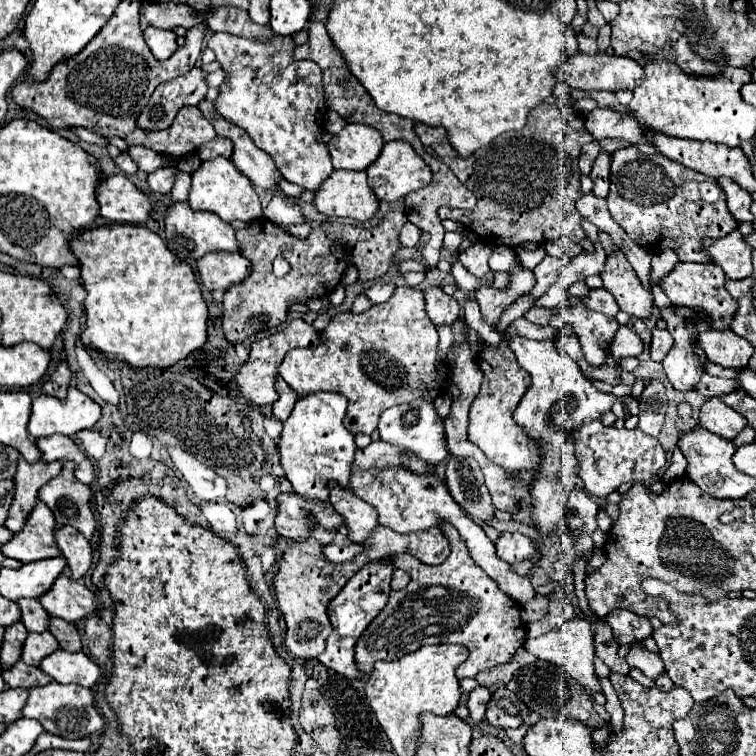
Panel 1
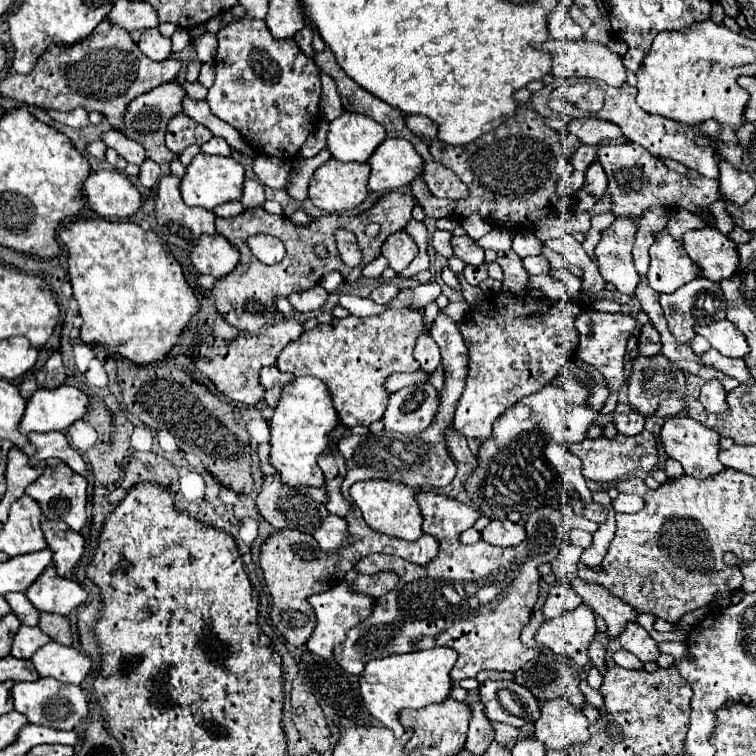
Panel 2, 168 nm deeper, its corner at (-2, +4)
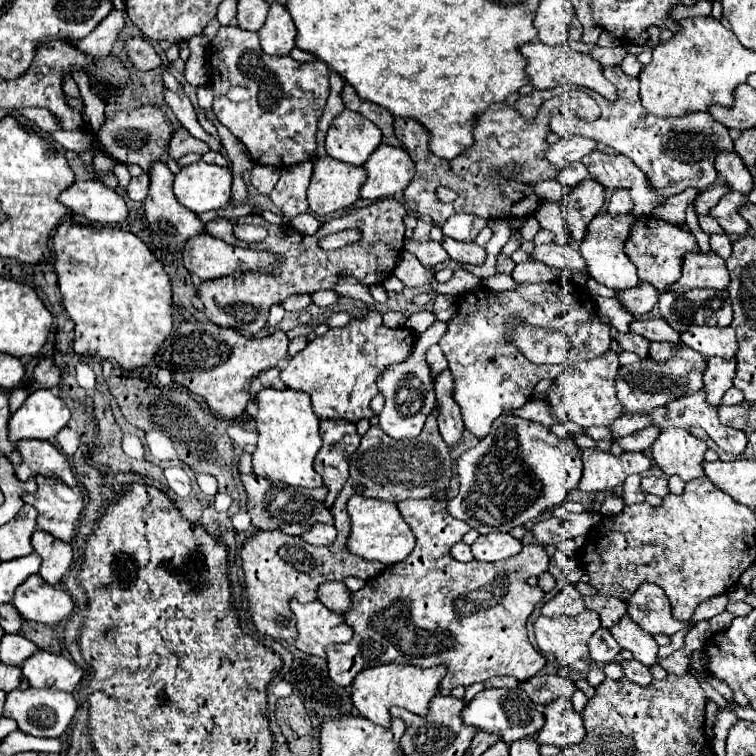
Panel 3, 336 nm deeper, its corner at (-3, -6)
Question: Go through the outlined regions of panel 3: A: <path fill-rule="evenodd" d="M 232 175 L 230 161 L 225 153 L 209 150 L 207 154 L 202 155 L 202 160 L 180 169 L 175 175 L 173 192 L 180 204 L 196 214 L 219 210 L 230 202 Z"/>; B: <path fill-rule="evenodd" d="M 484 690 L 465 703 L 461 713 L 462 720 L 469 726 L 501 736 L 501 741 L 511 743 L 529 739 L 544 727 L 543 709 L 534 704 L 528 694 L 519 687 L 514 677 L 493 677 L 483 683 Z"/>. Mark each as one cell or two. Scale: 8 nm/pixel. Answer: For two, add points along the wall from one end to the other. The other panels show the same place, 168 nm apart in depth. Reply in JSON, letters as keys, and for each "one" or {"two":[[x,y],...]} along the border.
{"A":{"two":[[202,160],[216,164],[229,167]]},"B":{"two":[[518,687],[492,687],[484,689]]}}

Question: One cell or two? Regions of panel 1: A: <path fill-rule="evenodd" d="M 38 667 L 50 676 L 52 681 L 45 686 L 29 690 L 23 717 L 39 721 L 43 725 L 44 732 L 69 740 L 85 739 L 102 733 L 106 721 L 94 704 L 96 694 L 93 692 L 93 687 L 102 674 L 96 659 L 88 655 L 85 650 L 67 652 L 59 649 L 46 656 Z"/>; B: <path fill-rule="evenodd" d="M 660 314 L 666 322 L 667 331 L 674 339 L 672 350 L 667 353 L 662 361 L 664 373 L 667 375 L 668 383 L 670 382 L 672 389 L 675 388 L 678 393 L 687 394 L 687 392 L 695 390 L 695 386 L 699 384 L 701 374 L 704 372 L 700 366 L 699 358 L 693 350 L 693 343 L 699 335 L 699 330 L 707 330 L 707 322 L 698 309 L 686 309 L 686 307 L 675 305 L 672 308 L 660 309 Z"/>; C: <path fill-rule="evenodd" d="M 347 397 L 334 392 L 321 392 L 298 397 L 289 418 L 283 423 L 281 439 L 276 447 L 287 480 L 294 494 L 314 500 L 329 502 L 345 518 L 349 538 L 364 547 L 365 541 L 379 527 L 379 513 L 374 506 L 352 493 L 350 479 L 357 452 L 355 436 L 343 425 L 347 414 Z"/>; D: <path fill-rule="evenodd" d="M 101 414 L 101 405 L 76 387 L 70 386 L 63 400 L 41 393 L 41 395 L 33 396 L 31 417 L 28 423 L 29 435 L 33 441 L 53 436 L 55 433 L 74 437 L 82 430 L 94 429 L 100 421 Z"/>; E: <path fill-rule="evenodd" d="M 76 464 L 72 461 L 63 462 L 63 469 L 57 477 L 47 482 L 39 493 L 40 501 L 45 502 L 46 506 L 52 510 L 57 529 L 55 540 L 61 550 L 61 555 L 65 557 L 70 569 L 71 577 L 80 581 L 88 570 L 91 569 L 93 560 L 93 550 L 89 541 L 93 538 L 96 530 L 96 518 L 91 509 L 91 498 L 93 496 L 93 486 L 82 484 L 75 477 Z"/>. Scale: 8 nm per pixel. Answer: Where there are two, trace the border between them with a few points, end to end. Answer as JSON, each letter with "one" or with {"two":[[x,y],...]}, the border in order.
{"A":{"two":[[52,681],[79,683],[92,689]]},"B":"one","C":{"two":[[350,490],[332,483],[329,486],[329,501]]},"D":"one","E":{"two":[[57,526],[64,524],[72,525],[89,540]]}}

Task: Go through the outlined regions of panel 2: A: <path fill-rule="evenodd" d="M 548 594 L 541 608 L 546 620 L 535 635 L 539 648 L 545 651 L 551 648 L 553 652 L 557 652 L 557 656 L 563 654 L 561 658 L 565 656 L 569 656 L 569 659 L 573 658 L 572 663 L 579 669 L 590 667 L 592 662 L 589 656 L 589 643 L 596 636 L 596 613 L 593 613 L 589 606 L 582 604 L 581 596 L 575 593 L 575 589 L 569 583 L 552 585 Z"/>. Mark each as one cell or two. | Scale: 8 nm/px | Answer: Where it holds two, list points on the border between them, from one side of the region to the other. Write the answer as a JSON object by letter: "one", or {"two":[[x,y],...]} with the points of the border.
{"A":{"two":[[581,602],[570,610],[546,619]]}}

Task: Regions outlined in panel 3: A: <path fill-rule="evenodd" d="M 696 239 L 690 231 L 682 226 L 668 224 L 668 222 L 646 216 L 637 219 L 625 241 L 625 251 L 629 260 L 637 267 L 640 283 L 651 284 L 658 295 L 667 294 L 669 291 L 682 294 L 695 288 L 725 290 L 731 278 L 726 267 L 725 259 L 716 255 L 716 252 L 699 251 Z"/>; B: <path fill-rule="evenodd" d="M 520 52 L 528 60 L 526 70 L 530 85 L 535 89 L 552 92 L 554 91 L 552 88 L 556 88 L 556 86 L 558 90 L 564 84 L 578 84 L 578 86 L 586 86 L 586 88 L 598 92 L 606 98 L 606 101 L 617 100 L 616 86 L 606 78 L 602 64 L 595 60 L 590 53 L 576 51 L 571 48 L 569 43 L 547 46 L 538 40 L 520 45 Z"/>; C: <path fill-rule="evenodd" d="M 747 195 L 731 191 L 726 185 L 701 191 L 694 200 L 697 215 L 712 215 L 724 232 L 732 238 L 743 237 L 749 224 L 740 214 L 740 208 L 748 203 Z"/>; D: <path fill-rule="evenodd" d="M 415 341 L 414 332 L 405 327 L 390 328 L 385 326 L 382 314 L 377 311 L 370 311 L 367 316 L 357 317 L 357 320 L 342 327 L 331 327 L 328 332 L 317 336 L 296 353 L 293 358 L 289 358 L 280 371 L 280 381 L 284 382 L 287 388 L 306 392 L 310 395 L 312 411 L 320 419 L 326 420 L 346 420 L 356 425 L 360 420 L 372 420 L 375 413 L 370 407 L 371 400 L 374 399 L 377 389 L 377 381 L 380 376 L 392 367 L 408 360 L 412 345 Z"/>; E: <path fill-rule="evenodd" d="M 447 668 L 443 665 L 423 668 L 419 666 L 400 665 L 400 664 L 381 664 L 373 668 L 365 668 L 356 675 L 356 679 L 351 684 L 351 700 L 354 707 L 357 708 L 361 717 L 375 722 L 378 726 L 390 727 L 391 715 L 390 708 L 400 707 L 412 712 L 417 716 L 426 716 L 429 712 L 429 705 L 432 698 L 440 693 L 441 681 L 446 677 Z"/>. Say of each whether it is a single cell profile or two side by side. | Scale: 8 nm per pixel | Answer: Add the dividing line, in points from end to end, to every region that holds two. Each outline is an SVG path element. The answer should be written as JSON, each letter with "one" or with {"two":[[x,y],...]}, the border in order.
{"A":{"two":[[697,250],[688,252],[682,258],[680,276],[669,290]]},"B":"one","C":{"two":[[731,191],[728,191],[711,208],[710,214]]},"D":"one","E":"one"}

